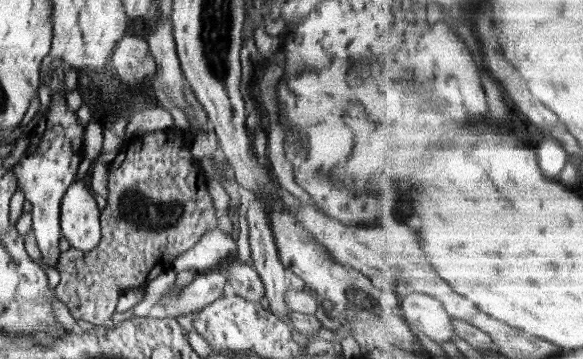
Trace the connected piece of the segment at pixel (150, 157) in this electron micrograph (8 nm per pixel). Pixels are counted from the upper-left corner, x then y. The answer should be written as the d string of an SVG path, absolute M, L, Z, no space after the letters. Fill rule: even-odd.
M175 127L149 136L144 133L124 144L108 165L108 197L100 216L100 243L89 252L75 248L60 251L56 264L61 279L54 293L76 320L113 327L111 316L125 290L143 287L172 269L177 256L193 248L203 234L219 224L209 186L199 172L202 167L197 166L200 161L191 166L191 158L173 156L184 133Z

